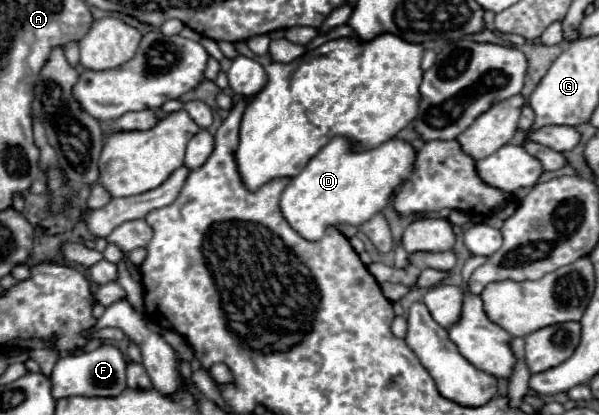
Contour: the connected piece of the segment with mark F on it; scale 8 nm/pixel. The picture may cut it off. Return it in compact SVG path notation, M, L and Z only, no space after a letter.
M99 345L93 351L83 351L77 355L65 355L57 361L53 373L51 373L51 383L53 383L53 397L63 399L63 397L117 397L127 389L127 361L123 353L113 347L113 345Z

